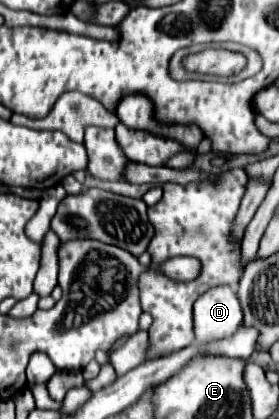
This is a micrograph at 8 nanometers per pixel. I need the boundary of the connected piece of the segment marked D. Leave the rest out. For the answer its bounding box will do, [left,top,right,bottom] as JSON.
[194,286,242,342]

